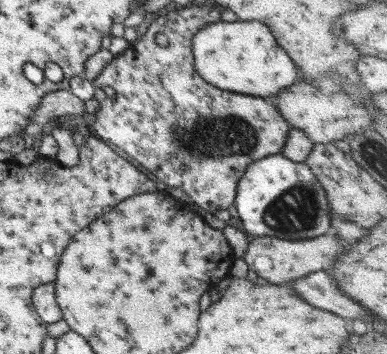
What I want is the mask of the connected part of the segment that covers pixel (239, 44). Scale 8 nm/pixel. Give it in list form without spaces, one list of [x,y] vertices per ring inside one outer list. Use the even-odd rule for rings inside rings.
[[[211,21],[191,38],[194,68],[203,81],[223,91],[253,97],[277,95],[300,78],[292,59],[260,21]]]

